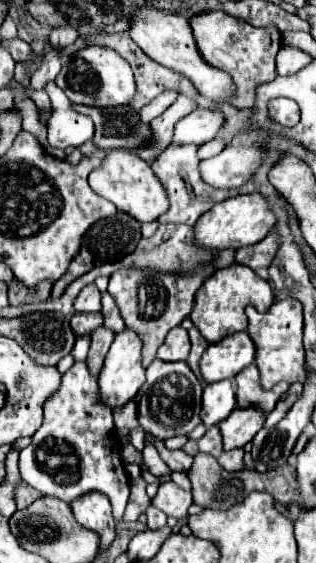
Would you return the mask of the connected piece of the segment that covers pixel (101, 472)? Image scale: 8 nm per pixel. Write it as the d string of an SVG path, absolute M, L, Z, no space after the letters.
M81 360L63 374L61 388L53 400L47 400L41 428L19 454L19 472L21 478L41 494L57 496L63 502L71 502L93 490L103 492L113 506L113 518L121 520L129 496L129 476L121 462L119 446L113 414L109 406L99 400L97 376L89 372L87 360Z

